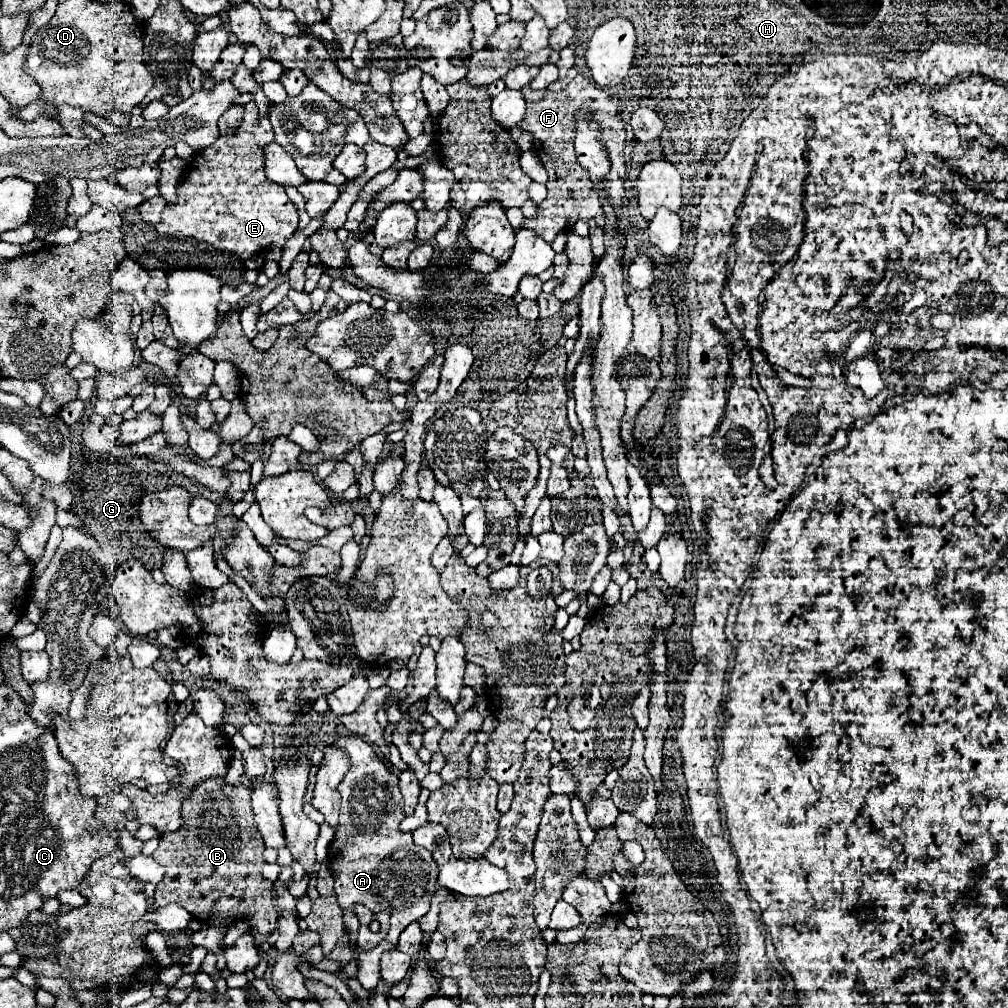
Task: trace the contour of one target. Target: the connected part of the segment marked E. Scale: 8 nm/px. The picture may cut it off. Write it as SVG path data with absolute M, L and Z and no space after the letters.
M255 101L247 103L245 115L241 119L241 127L235 137L219 137L211 147L195 153L189 159L187 179L177 187L177 203L163 209L157 231L177 239L195 239L201 243L209 243L217 249L231 251L241 259L249 259L271 245L285 247L289 237L297 229L299 213L297 207L289 201L285 189L269 181L265 175L265 159L263 159L265 145L273 141L275 141L275 133L269 121L269 111L263 117L259 117L257 103Z

